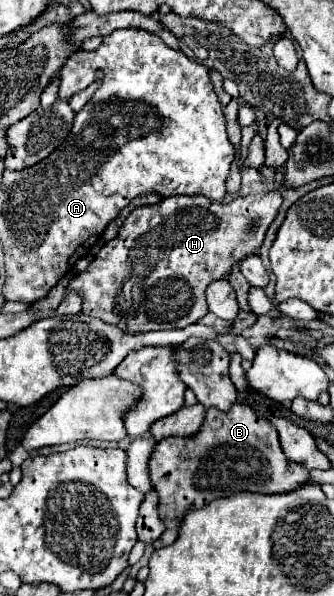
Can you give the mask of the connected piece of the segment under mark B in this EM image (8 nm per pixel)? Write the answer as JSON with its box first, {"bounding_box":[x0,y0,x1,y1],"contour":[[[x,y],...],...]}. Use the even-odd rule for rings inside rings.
{"bounding_box":[149,402,309,548],"contour":[[[235,402],[227,412],[217,410],[213,406],[207,408],[205,418],[203,418],[203,426],[193,436],[159,440],[153,450],[153,456],[149,460],[149,474],[151,474],[151,484],[159,494],[159,518],[165,524],[165,532],[161,534],[159,540],[153,542],[155,548],[163,548],[167,544],[173,544],[177,538],[181,518],[189,510],[201,508],[215,498],[235,494],[239,490],[259,492],[259,494],[289,492],[289,490],[295,490],[295,486],[299,488],[301,484],[309,482],[309,470],[303,468],[301,464],[289,462],[285,458],[275,426],[269,420],[259,418],[247,404],[239,404],[239,402]]]}

